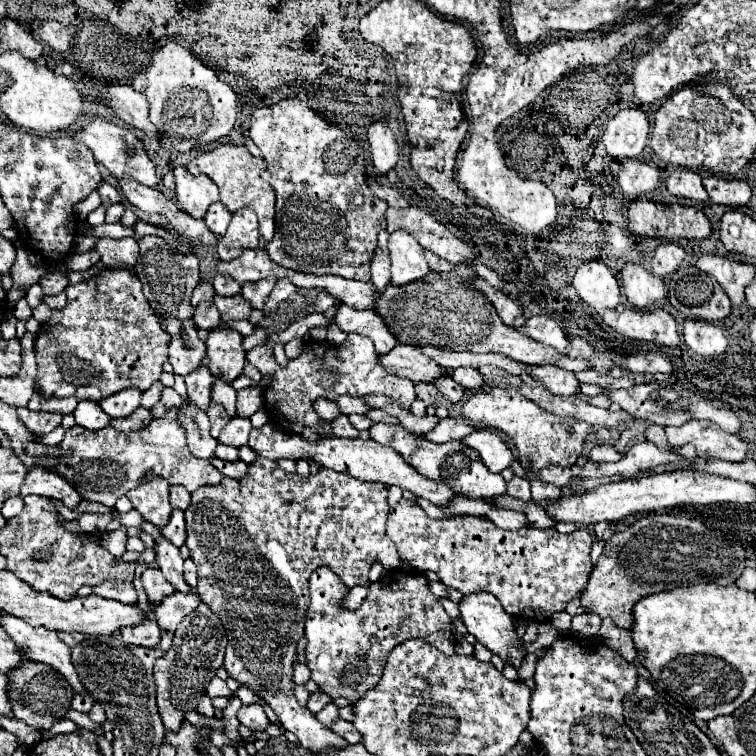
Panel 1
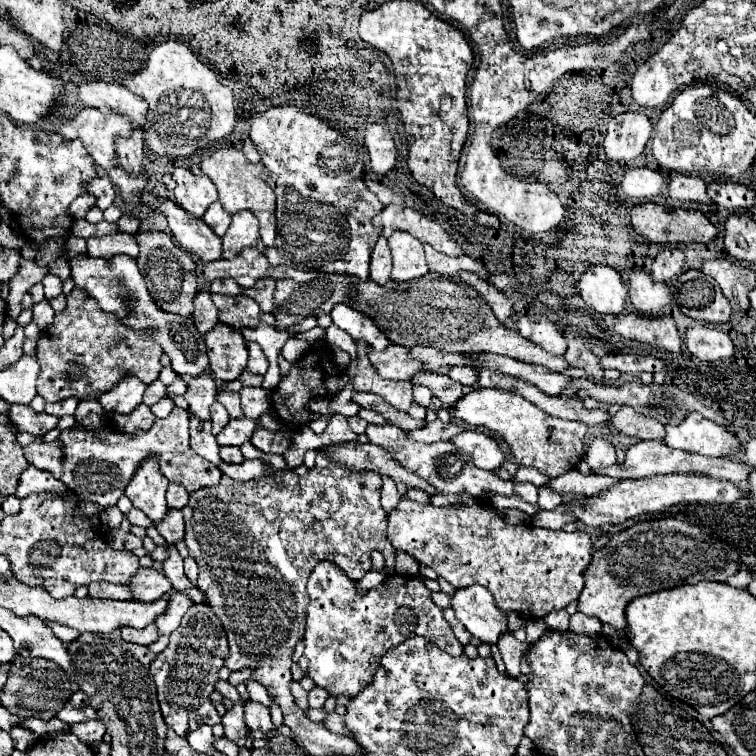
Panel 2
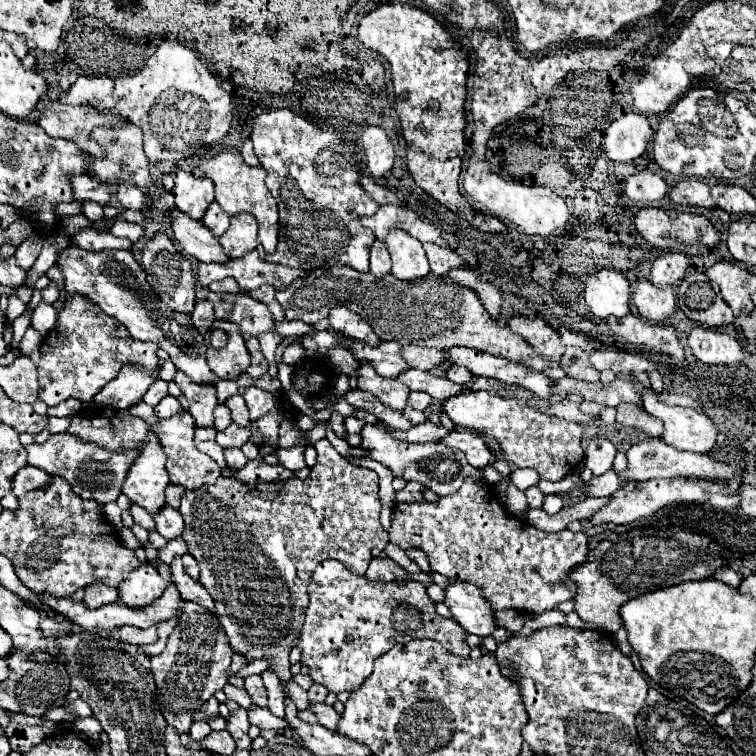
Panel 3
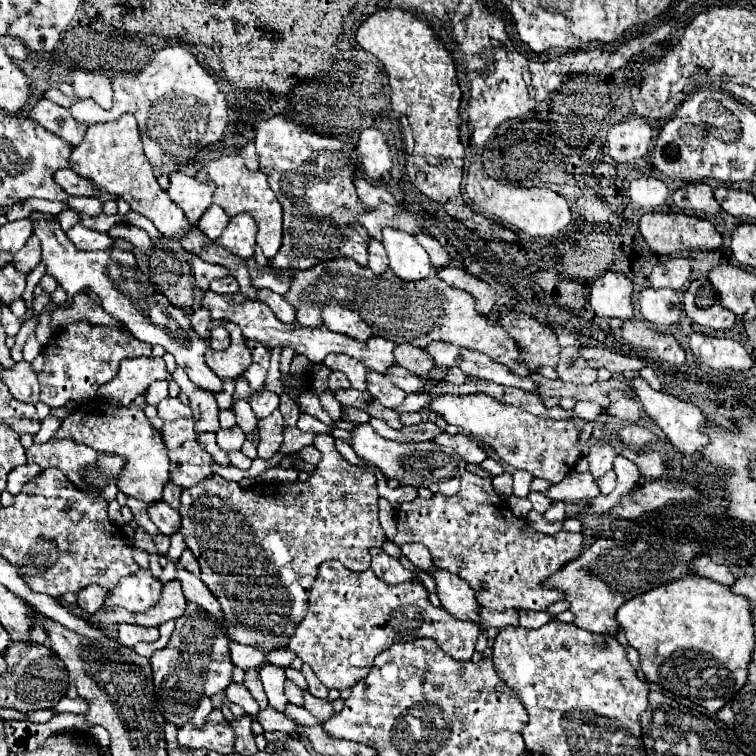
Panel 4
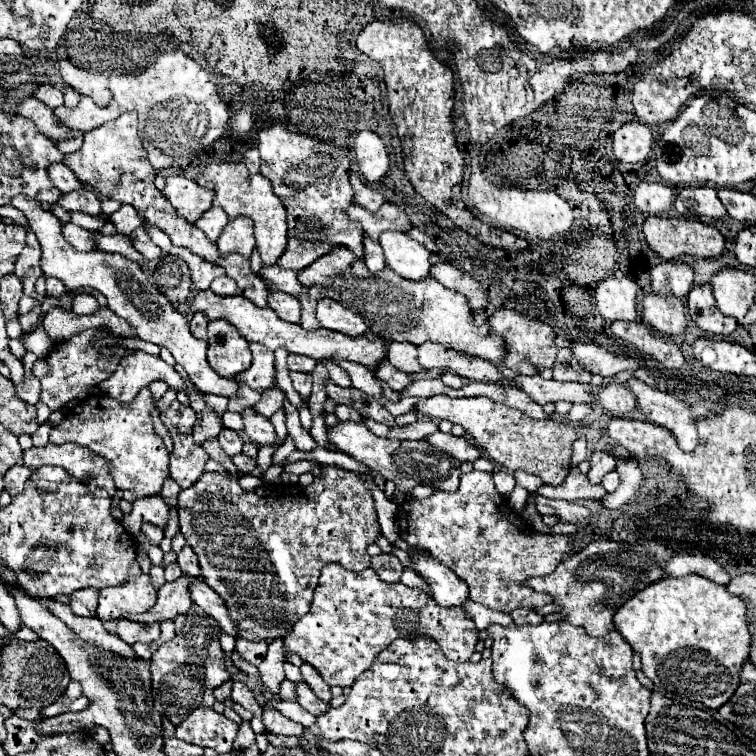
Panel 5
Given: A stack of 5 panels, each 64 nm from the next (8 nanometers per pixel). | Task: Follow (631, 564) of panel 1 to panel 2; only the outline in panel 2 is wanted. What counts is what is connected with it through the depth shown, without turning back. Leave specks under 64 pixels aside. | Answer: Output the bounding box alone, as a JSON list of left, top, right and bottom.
[578,516,740,630]

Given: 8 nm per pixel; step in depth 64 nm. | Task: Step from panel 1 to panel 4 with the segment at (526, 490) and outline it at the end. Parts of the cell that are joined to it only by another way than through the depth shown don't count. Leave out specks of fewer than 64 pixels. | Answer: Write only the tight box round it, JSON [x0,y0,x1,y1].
[528,490,552,514]

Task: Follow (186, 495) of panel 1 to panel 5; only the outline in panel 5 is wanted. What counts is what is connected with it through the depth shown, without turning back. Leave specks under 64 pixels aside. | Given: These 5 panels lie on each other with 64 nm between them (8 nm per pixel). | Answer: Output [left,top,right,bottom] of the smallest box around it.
[160,478,180,508]

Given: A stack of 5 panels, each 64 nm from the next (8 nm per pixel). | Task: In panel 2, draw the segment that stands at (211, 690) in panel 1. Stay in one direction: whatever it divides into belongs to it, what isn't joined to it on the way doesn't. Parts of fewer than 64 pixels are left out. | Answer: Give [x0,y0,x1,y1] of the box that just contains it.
[216,680,240,702]

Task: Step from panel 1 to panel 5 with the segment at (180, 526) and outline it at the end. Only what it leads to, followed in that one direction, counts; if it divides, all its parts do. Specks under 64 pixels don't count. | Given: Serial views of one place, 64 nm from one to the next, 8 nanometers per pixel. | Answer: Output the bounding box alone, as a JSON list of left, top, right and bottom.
[122,496,168,536]

